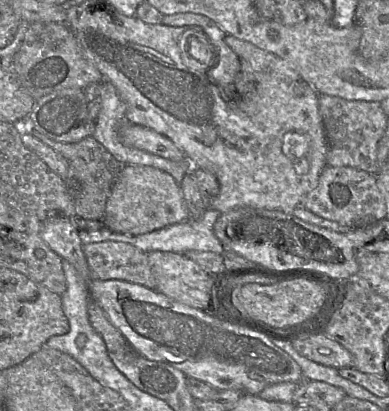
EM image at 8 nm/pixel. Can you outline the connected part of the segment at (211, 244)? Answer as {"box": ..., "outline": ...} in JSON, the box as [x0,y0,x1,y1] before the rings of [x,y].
{"box":[79,208,230,254],"outline":[[[208,208],[199,219],[188,219],[180,223],[172,224],[164,228],[136,236],[113,232],[105,226],[96,231],[80,230],[79,234],[83,245],[112,240],[132,244],[143,252],[162,251],[185,253],[188,251],[210,251],[222,254],[225,251],[230,250],[226,250],[214,234],[214,224],[220,214],[221,213],[218,210]]]}

